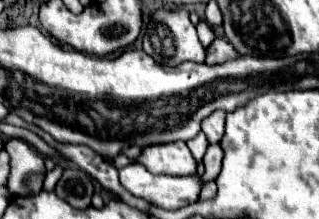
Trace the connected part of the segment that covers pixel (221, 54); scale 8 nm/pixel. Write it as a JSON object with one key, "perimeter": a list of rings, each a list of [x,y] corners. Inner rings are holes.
{"perimeter":[[[214,39],[214,43],[206,51],[206,63],[208,65],[232,61],[236,57],[240,57],[240,53],[236,53],[234,45],[230,45],[230,41],[226,41],[226,39]]]}

